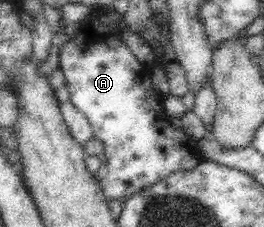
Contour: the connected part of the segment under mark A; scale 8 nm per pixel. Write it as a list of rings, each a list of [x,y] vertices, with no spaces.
[[[92,17],[88,22],[76,26],[61,24],[59,32],[74,33],[72,40],[62,46],[59,66],[66,76],[65,86],[70,91],[70,103],[86,115],[95,138],[104,144],[106,164],[101,164],[94,175],[107,199],[118,198],[124,202],[132,194],[156,184],[166,176],[179,170],[192,170],[202,162],[202,155],[196,142],[190,141],[183,130],[173,131],[170,127],[170,117],[158,103],[158,98],[153,92],[150,65],[145,66],[138,61],[123,42],[119,29],[105,28]]]

